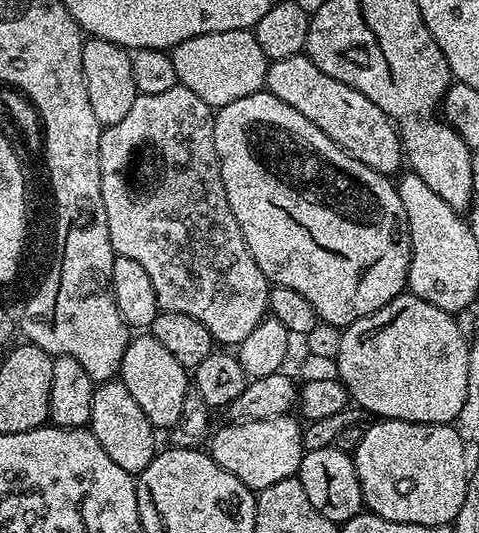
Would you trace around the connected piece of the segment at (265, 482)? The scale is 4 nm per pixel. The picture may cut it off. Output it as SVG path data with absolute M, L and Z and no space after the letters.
M293 414L277 415L264 421L231 422L231 427L222 427L213 432L208 439L208 453L232 477L244 481L251 491L257 493L276 485L276 481L295 478L303 457L302 427Z

